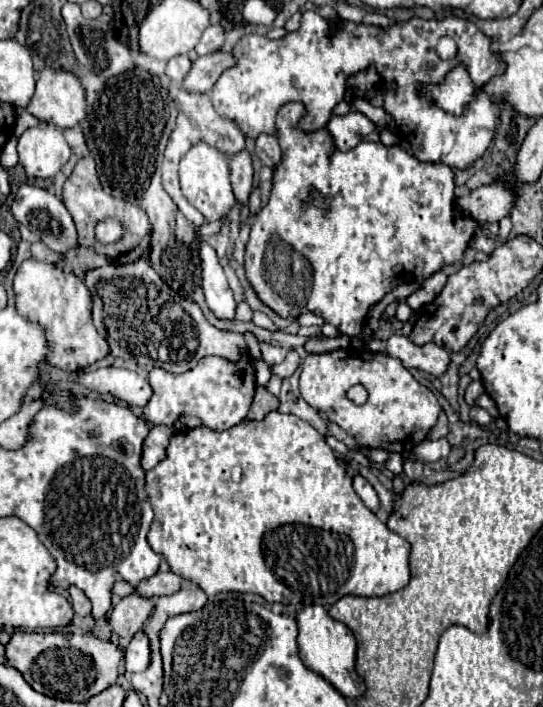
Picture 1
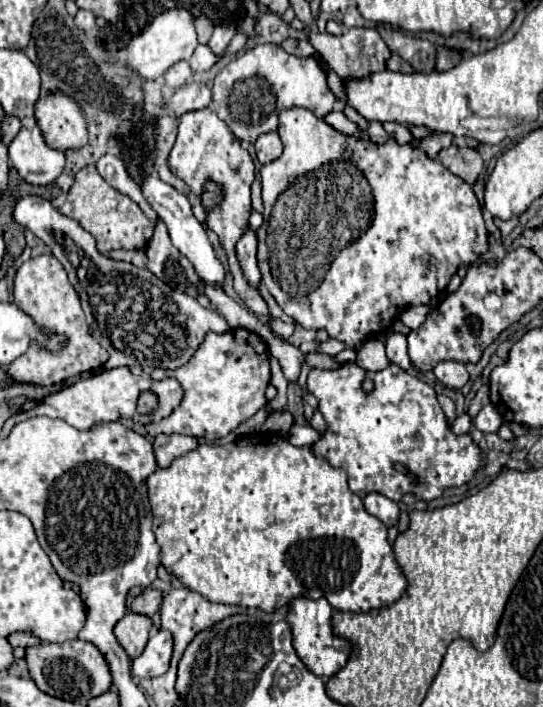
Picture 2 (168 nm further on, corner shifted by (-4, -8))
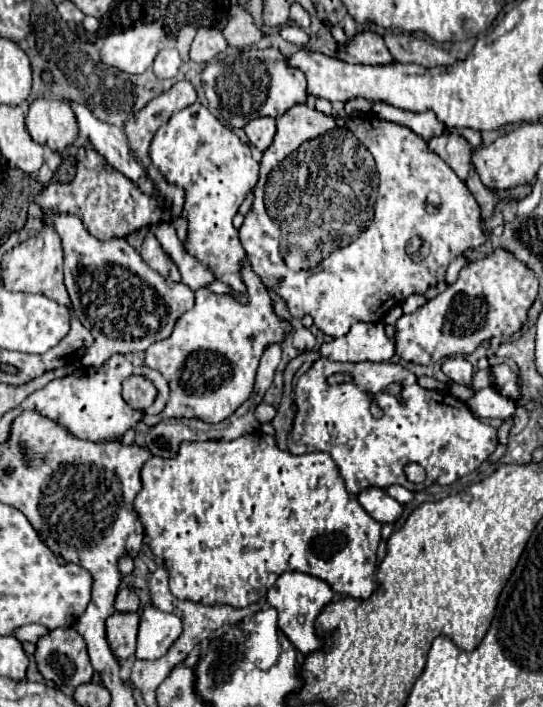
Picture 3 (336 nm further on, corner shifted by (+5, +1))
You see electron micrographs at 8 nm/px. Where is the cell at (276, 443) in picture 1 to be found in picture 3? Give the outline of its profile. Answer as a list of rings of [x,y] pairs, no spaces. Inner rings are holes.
[[[250,433],[234,441],[204,441],[204,443],[180,443],[176,457],[150,457],[142,467],[142,491],[134,501],[134,509],[144,525],[148,545],[156,557],[166,561],[166,569],[170,573],[170,591],[178,599],[192,599],[198,603],[228,603],[232,607],[248,607],[266,597],[268,589],[276,583],[276,579],[286,571],[298,571],[326,581],[334,593],[352,599],[368,599],[376,589],[376,549],[380,543],[382,525],[376,523],[358,503],[358,499],[346,491],[344,479],[338,473],[334,459],[328,453],[304,453],[292,455],[290,451],[282,451],[276,445],[276,439],[266,433]]]

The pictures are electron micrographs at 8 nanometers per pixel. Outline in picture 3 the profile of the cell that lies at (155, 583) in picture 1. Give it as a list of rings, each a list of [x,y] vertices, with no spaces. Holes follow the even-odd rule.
[[[124,587],[124,589],[118,591],[118,597],[116,597],[114,607],[116,607],[116,611],[120,611],[120,613],[138,611],[138,607],[140,607],[140,597],[134,593],[134,589]]]

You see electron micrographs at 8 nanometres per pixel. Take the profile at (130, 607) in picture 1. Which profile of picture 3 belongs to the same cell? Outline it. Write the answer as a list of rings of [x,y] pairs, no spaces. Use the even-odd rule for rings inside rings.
[[[114,613],[106,619],[106,639],[112,653],[124,661],[136,651],[136,633],[138,633],[140,615],[138,613]]]

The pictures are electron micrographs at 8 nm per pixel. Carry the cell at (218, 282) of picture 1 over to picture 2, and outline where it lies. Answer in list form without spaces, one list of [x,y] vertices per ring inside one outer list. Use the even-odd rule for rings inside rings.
[[[143,172],[143,176],[145,176],[145,180],[143,180],[143,184],[141,184],[141,192],[143,192],[145,200],[151,204],[151,208],[157,212],[157,216],[161,218],[161,222],[167,226],[173,246],[175,246],[183,256],[189,258],[189,262],[195,266],[197,274],[199,274],[203,280],[207,280],[207,282],[211,282],[211,284],[215,284],[215,286],[221,286],[221,280],[223,280],[223,274],[225,274],[225,272],[223,272],[223,266],[221,266],[221,262],[217,260],[217,256],[215,256],[215,252],[213,252],[213,246],[211,246],[211,242],[209,242],[209,238],[207,238],[207,234],[205,234],[203,224],[193,216],[189,200],[187,200],[183,194],[179,194],[173,186],[161,182],[157,176],[153,176],[153,174],[149,174],[149,172]]]

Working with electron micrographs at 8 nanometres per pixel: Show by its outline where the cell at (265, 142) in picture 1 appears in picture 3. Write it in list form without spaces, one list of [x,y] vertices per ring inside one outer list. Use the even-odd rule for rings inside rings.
[[[258,117],[258,119],[252,119],[246,127],[246,137],[248,141],[258,149],[258,151],[266,151],[276,135],[276,123],[272,117]]]

